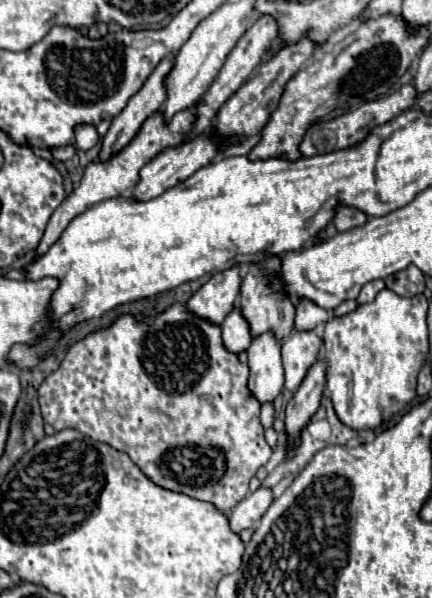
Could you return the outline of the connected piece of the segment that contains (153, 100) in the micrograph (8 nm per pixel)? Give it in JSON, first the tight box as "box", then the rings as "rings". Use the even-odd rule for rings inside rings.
{"box":[99,55,175,161],"rings":[[[167,55],[147,77],[143,87],[127,101],[123,111],[111,119],[111,127],[103,137],[99,153],[101,161],[107,161],[113,153],[121,151],[137,135],[141,123],[163,107],[163,101],[167,99],[167,93],[163,93],[163,77],[171,73],[171,61],[175,61],[175,55]]]}

